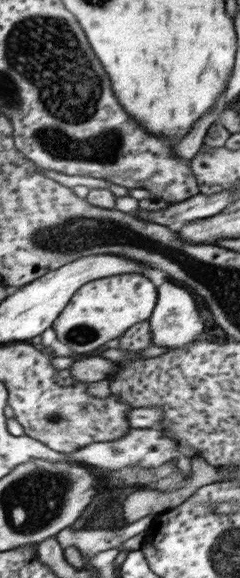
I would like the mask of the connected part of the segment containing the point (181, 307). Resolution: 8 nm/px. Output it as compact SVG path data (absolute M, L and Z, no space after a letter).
M162 283L156 287L156 291L158 291L156 307L153 308L150 319L148 319L150 334L152 334L152 345L165 346L168 350L174 350L199 339L203 333L202 322L198 316L198 309L196 309L192 295L184 291L182 287L176 287L172 283Z

